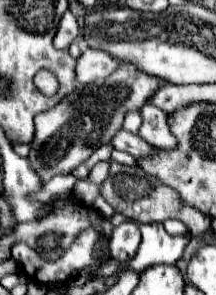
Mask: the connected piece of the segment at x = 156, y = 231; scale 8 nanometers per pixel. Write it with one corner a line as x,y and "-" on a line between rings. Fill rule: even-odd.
134,221
142,233
142,243
140,249
136,253
134,259
130,259
128,263
116,263
116,261
108,261
108,267
104,267
100,273
96,273
94,277
108,277
108,275
118,275
120,269
136,269
136,271
144,271
148,267
154,265
174,265
186,245
190,243
190,235
170,235
166,233
166,229
162,227
162,223
140,223

